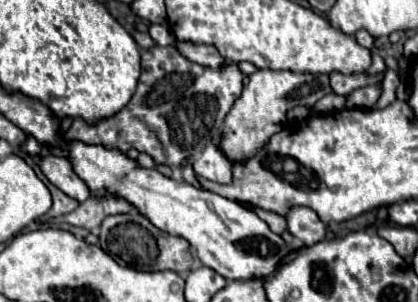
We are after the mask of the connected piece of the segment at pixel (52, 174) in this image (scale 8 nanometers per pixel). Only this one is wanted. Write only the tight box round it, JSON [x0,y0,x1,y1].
[39,155,91,201]

